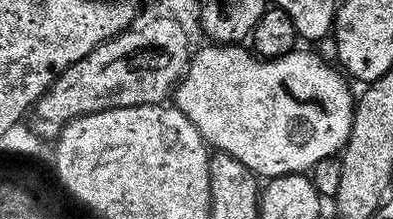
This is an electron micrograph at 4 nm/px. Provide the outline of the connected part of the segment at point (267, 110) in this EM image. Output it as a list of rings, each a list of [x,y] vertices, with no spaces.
[[[243,45],[207,46],[211,47],[198,48],[192,54],[187,71],[175,86],[173,106],[193,121],[208,148],[241,161],[259,177],[307,173],[317,161],[342,152],[353,125],[356,96],[351,95],[348,80],[334,66],[302,49],[276,59],[261,59]]]

